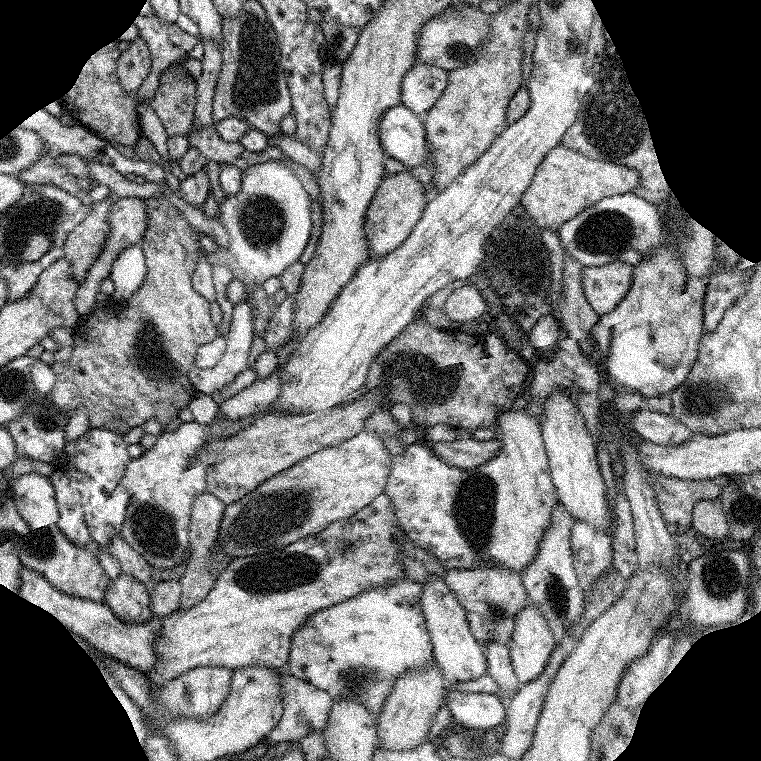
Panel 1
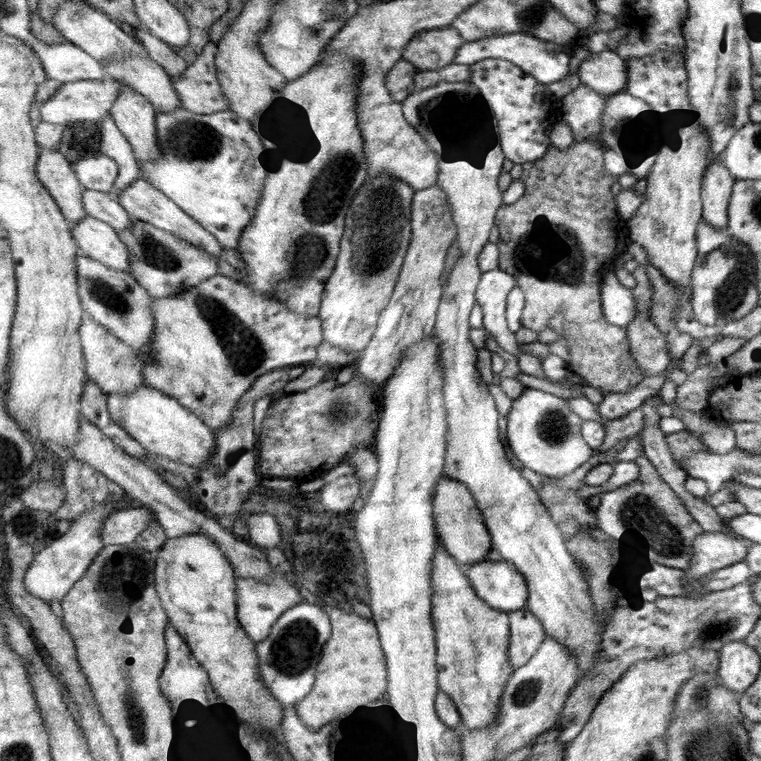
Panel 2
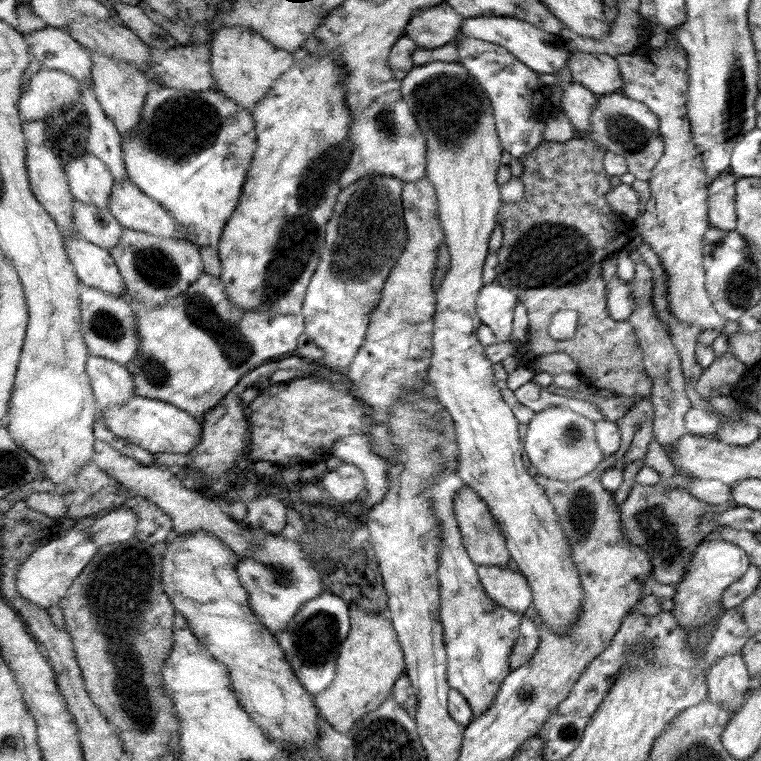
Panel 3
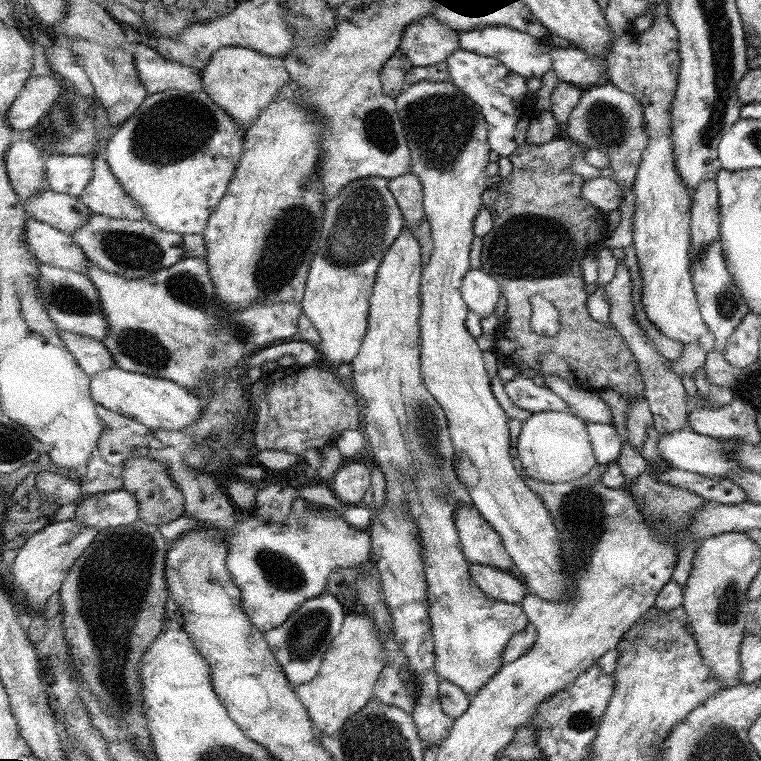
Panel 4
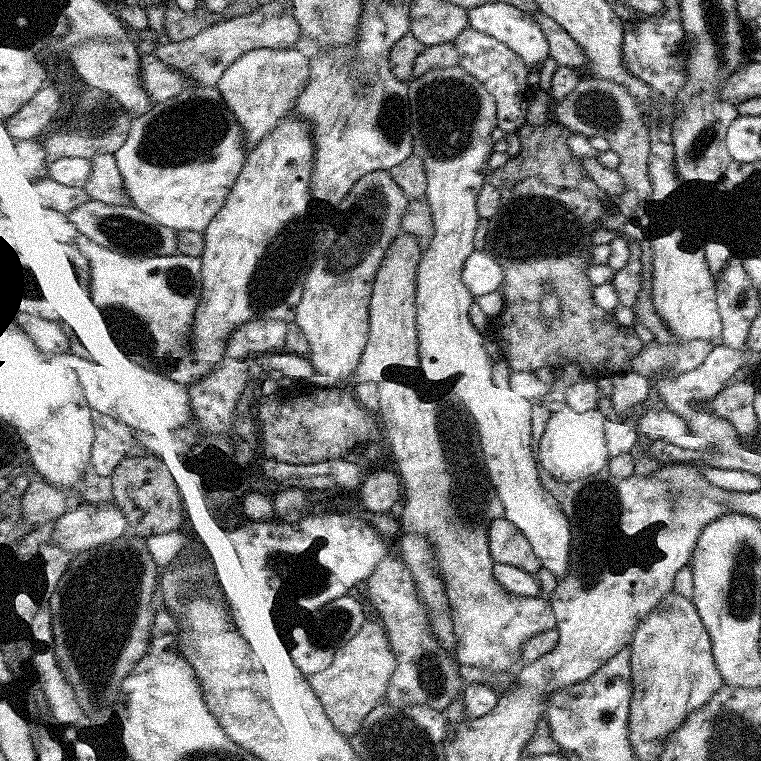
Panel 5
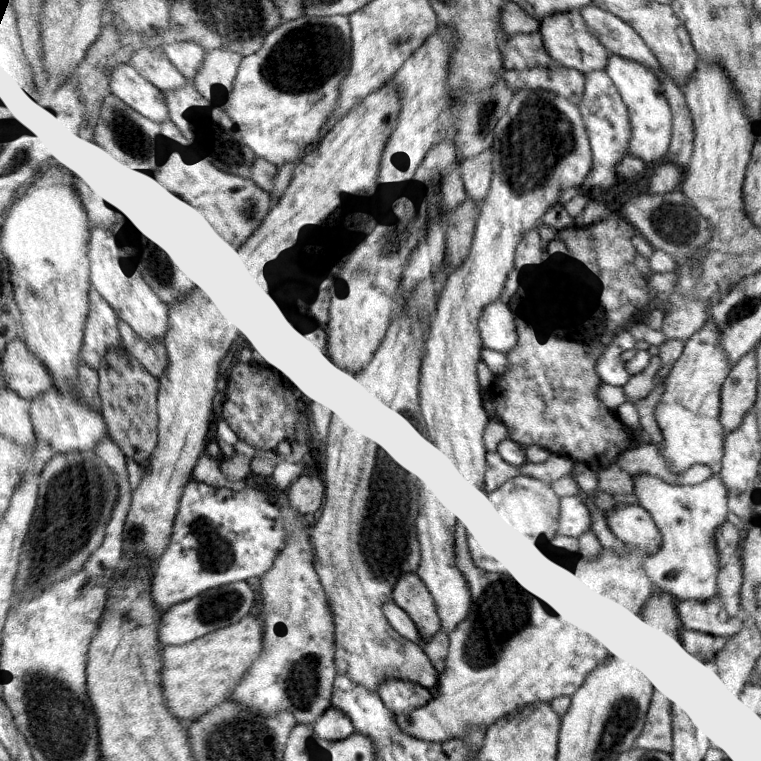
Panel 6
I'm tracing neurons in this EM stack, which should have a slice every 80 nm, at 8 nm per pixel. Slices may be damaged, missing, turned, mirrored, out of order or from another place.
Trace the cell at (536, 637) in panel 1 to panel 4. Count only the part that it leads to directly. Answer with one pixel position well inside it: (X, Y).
(51, 246)

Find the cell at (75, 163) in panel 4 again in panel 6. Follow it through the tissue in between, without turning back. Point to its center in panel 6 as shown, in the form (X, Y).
(188, 58)

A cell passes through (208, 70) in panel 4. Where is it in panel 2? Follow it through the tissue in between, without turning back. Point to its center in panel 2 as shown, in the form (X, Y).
(248, 81)

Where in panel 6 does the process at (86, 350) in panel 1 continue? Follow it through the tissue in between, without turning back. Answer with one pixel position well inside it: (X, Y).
(550, 404)

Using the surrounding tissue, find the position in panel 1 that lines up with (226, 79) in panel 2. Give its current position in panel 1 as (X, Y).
(277, 707)

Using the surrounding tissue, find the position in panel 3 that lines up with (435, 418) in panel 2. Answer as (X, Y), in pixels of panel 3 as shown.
(446, 426)

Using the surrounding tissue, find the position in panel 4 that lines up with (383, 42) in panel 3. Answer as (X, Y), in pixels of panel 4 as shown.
(376, 58)

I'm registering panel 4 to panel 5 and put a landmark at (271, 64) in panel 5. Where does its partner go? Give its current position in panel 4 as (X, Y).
(251, 68)

